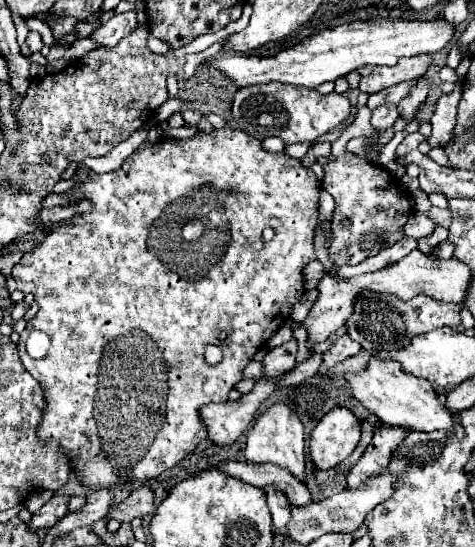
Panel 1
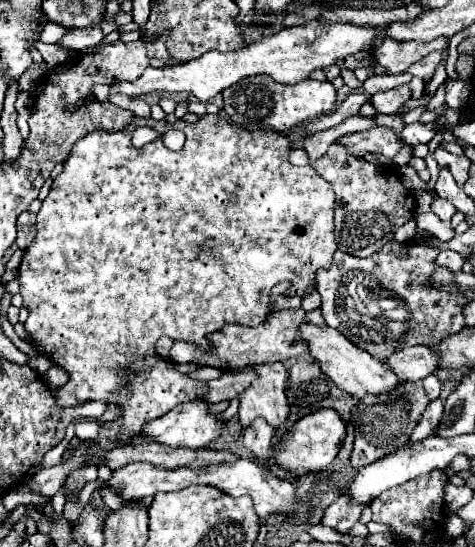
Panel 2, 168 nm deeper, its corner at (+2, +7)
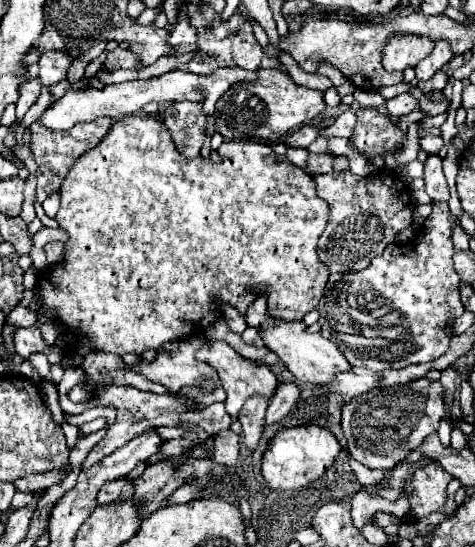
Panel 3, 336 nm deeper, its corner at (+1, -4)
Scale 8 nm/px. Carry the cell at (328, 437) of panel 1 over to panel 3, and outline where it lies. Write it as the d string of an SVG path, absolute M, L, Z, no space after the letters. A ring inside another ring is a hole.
M296 426L276 432L274 438L268 440L268 450L262 454L262 478L270 488L282 490L298 490L314 480L318 480L336 460L340 452L340 444L334 434L320 426Z

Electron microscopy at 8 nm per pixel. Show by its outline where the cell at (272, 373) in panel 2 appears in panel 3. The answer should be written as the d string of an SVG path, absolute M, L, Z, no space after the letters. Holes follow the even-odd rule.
M206 340L206 344L202 344L202 348L196 352L196 358L200 362L206 362L210 364L220 380L222 380L222 386L226 390L226 410L232 418L238 416L242 404L246 402L246 396L252 396L252 394L262 394L262 396L272 396L276 386L278 386L278 378L276 374L270 370L270 368L264 368L260 364L256 364L254 360L248 360L248 358L242 358L232 346L228 346L226 342L222 340Z

